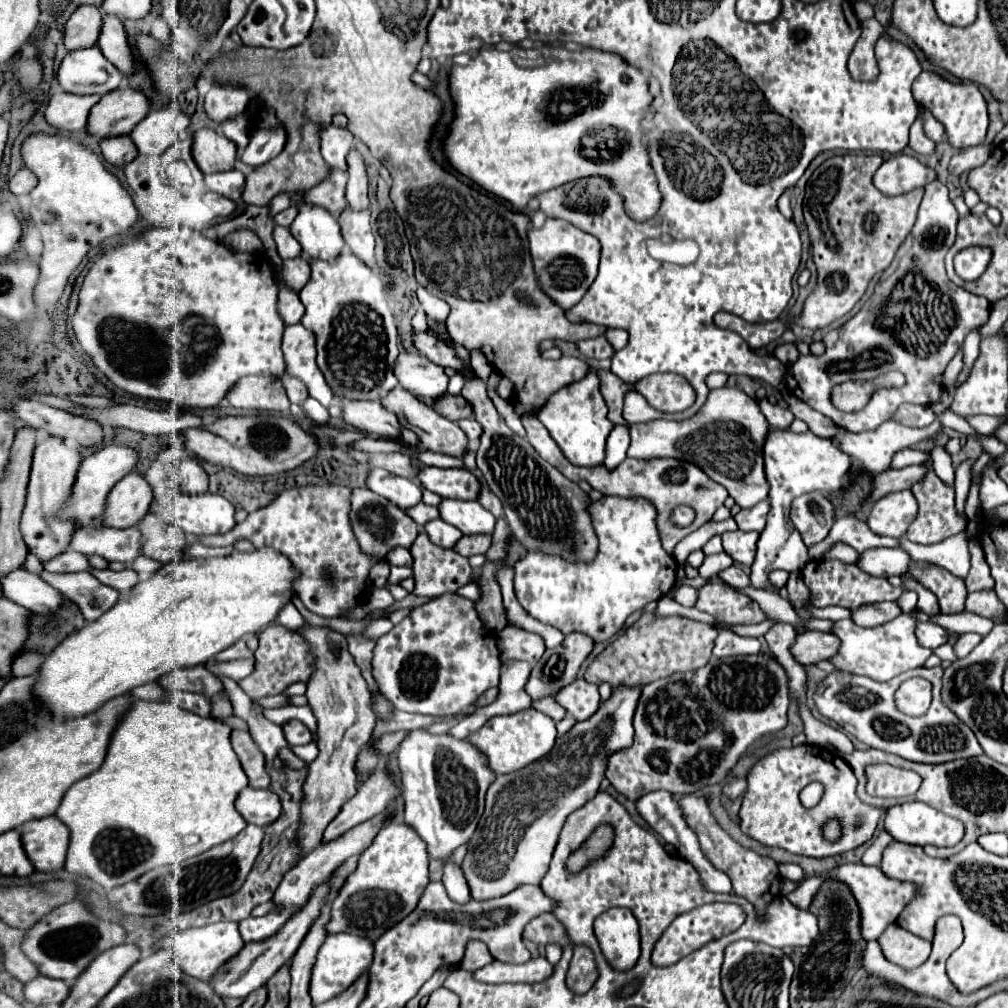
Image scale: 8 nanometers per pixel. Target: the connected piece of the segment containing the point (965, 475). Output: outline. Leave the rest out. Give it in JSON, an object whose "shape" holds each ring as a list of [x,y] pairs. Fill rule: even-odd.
{"shape":[[[967,458],[955,470],[955,492],[957,492],[955,504],[957,504],[959,514],[963,514],[963,502],[967,498],[969,486],[971,486],[971,468],[973,468],[975,462],[977,462],[977,458]]]}

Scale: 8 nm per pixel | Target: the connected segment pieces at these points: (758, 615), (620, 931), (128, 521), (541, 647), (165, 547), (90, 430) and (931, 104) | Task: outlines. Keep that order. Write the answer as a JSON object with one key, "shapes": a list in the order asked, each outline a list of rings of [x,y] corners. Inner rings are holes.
{"shapes":[[[[711,578],[707,586],[699,588],[695,608],[709,612],[721,624],[759,624],[767,618],[755,600],[731,590],[719,578]]],[[[611,908],[611,910],[603,912],[595,920],[595,936],[599,940],[605,960],[609,962],[609,966],[613,970],[627,972],[637,964],[637,960],[639,960],[639,926],[637,926],[635,916],[627,908]]],[[[133,472],[119,480],[109,492],[103,510],[103,524],[111,528],[135,526],[149,512],[151,500],[151,486],[141,474]]],[[[509,624],[497,634],[497,646],[501,652],[501,660],[527,660],[529,664],[537,664],[537,660],[545,652],[545,642],[541,636],[535,636],[533,632],[525,632],[523,628],[517,628]]],[[[149,512],[137,526],[145,536],[141,554],[161,564],[177,560],[187,546],[187,538],[181,528],[177,528],[175,524],[165,524],[157,514]]],[[[19,400],[15,414],[27,422],[27,426],[43,432],[45,436],[57,436],[71,448],[93,448],[105,440],[103,426],[95,420],[87,420],[35,400]]],[[[921,72],[919,78],[913,82],[913,96],[919,104],[923,104],[927,110],[931,110],[933,116],[945,126],[947,142],[953,148],[963,150],[969,146],[977,146],[985,140],[985,132],[987,132],[987,124],[989,124],[987,104],[975,84],[971,84],[971,82],[955,84],[935,72]]]]}

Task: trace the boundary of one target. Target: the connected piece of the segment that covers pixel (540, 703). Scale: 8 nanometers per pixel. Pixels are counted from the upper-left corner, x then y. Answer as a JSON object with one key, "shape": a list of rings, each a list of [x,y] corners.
{"shape":[[[545,696],[545,700],[533,700],[533,708],[537,708],[539,712],[545,712],[555,722],[559,722],[565,716],[565,708],[555,700],[554,696]]]}

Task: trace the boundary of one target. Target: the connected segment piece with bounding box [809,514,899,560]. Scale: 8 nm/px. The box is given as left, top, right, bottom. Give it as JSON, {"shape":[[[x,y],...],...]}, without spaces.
{"shape":[[[841,514],[837,516],[827,538],[821,544],[815,544],[813,548],[809,548],[809,558],[819,560],[823,552],[827,552],[835,542],[845,542],[853,546],[857,552],[865,552],[867,548],[877,548],[877,546],[897,546],[899,544],[895,538],[883,538],[871,532],[865,520],[859,520],[853,514]]]}

